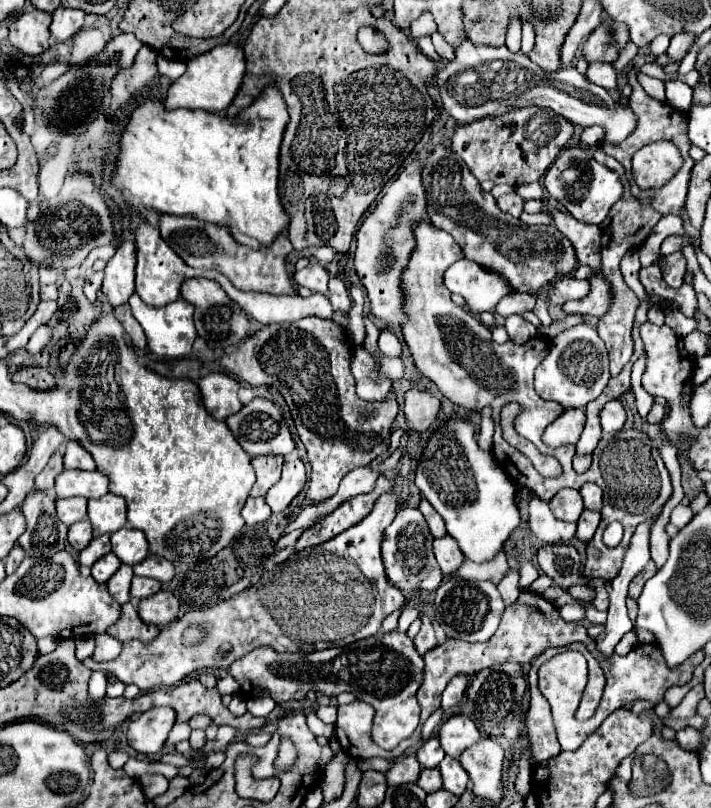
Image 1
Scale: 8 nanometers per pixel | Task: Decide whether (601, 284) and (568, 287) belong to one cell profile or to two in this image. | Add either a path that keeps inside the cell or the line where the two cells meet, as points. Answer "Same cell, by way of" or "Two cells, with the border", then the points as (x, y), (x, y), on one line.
Two cells, with the border (563, 307), (563, 304), (569, 300), (582, 300), (585, 296), (589, 295), (590, 284), (588, 280)

